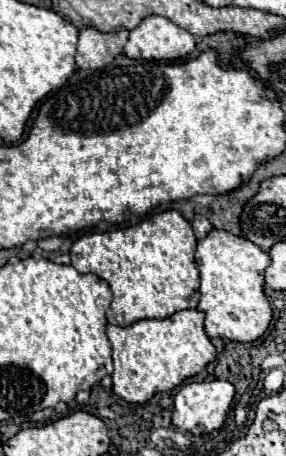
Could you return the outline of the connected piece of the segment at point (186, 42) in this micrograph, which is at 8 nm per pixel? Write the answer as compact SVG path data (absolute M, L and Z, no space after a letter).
M145 17L133 31L123 47L129 59L155 59L175 61L187 57L195 49L195 37L165 17Z

